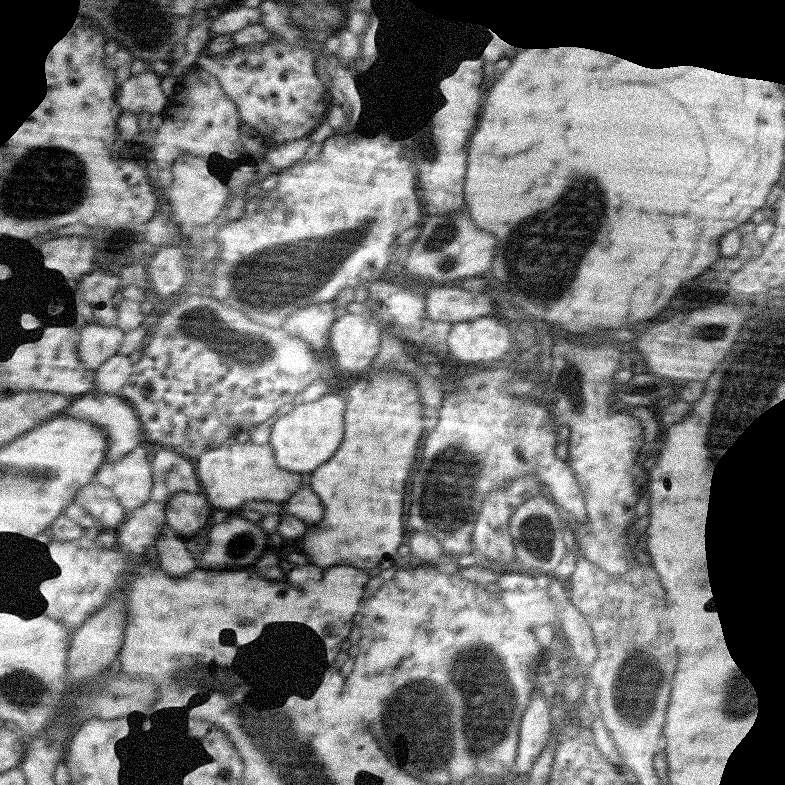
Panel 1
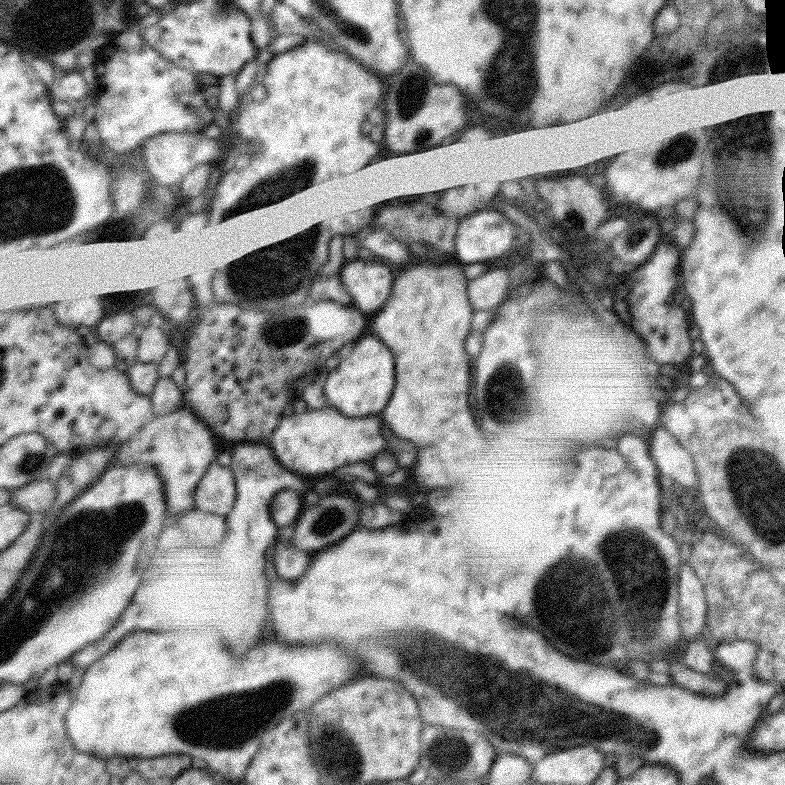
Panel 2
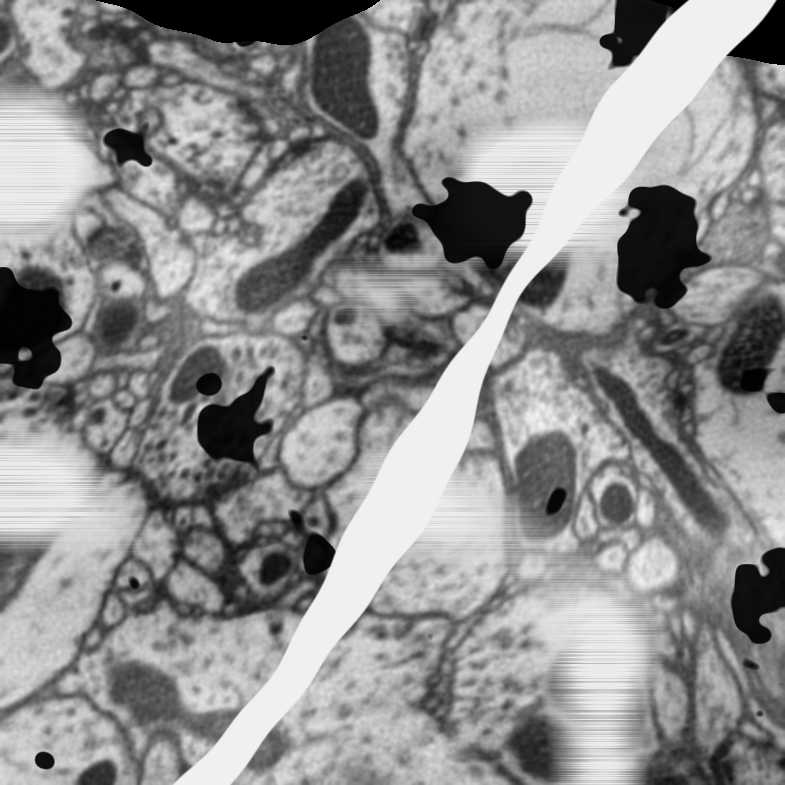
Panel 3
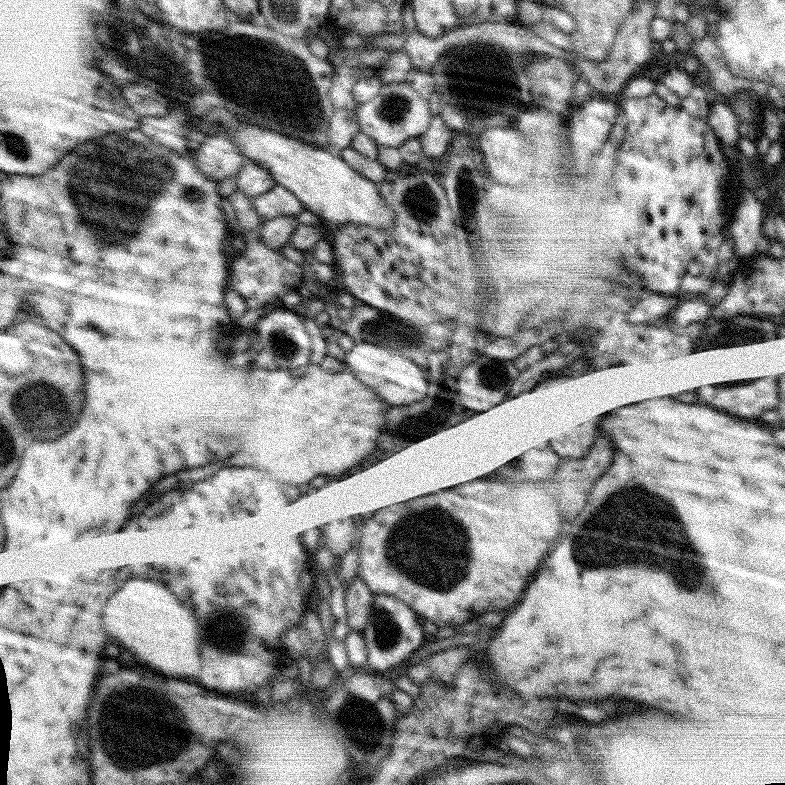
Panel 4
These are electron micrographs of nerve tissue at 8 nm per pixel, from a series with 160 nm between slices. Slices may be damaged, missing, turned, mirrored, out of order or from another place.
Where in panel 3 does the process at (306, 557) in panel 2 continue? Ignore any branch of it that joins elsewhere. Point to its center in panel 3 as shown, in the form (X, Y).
(185, 583)

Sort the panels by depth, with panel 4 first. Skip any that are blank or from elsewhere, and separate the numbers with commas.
4, 3, 1, 2

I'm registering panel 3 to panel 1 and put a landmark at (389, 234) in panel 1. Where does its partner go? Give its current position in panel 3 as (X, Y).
(361, 225)

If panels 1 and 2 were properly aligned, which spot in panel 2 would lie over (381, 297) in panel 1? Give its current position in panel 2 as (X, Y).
(378, 228)

